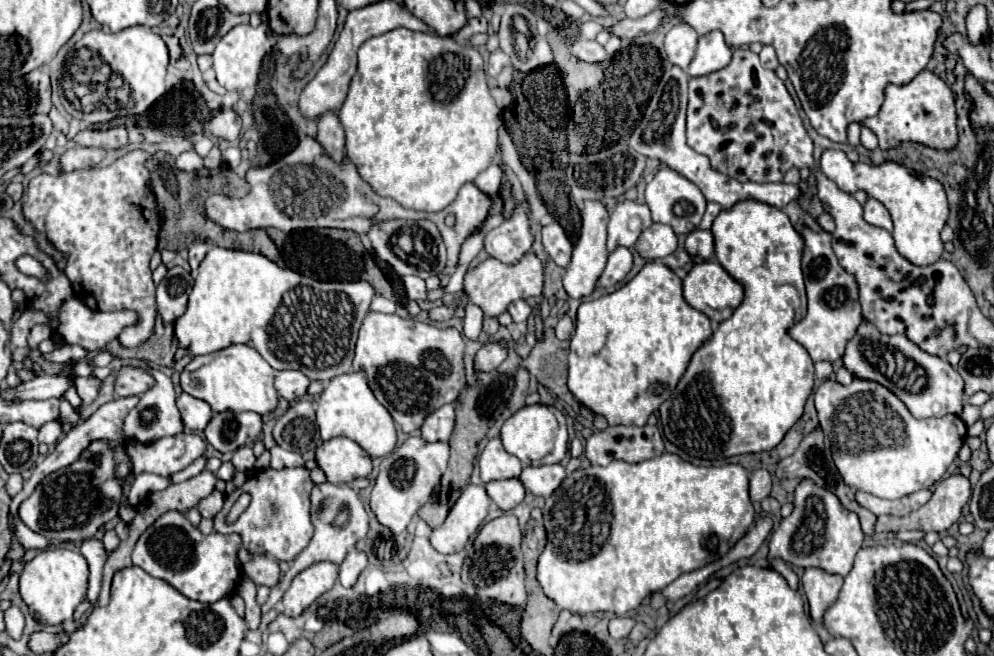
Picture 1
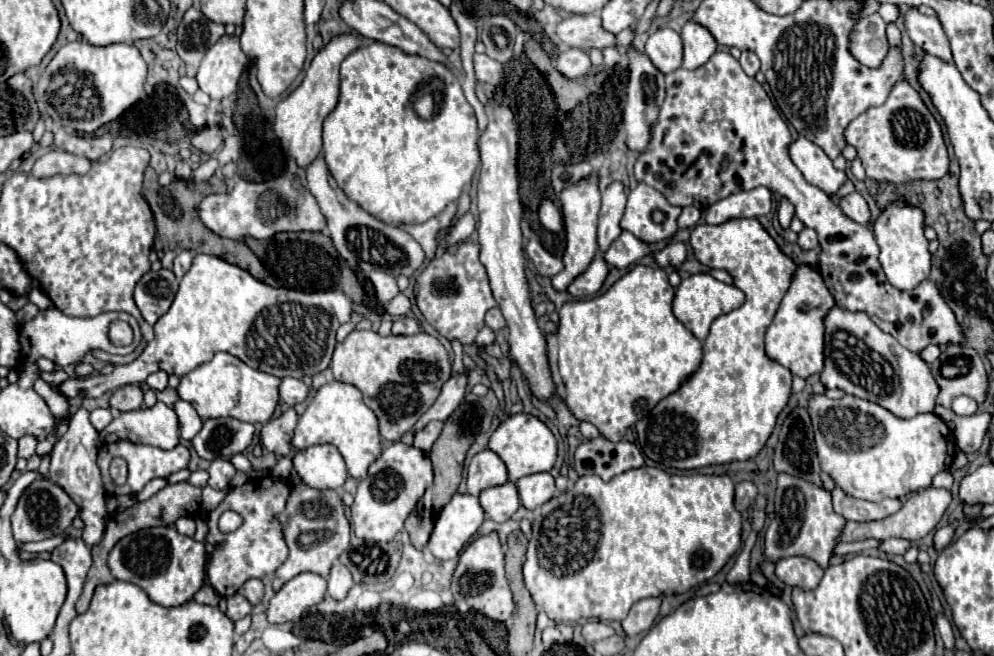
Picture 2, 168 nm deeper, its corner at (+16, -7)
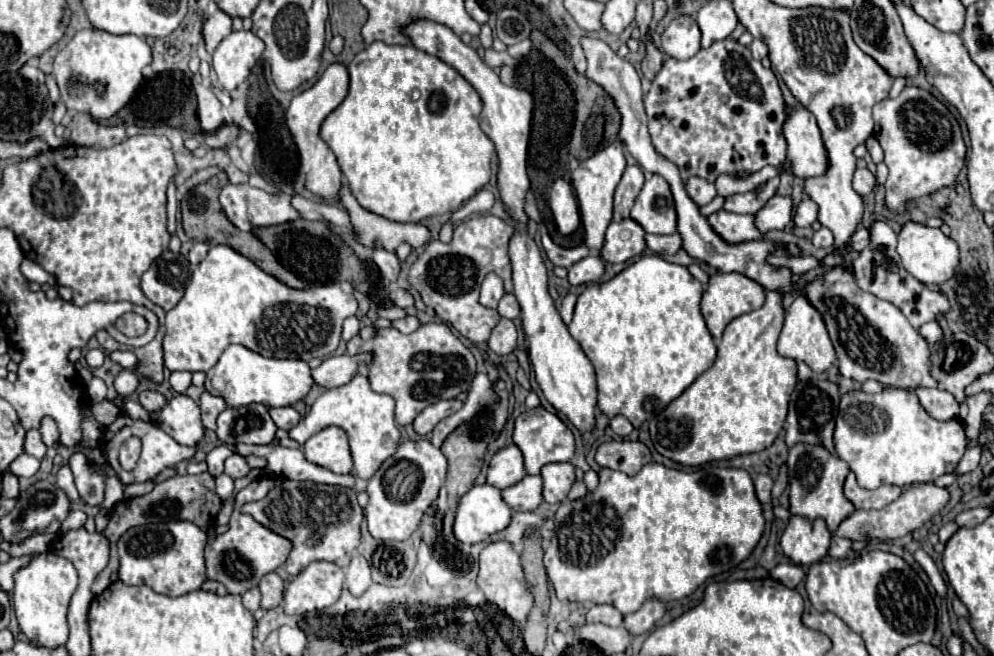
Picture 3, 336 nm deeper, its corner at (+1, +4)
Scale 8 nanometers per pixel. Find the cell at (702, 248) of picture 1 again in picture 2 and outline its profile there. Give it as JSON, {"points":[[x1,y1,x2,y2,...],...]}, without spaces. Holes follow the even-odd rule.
{"points":[[674,241,674,243,668,243,660,253,656,253,656,261,658,261,660,267,668,267,668,265,678,267,686,261,688,253,690,253,690,249,688,249,686,243]]}

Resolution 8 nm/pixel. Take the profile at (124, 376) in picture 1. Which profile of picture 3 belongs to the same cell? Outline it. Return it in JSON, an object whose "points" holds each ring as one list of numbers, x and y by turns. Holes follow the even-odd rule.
{"points":[[145,390,145,392,141,392,139,394,139,402,141,402,141,406,145,408,145,410,149,410,149,412,159,412,163,406,165,406,165,396,161,394,161,392,157,392,157,390]]}

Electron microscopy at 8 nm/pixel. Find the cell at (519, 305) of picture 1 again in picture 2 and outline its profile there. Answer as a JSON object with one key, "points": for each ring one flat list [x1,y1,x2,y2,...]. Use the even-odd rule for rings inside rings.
{"points":[[494,307,494,309,490,309,490,311,486,313,486,325,488,325,490,329,494,329,494,331,506,327,506,321,504,321,502,311,500,311,498,307]]}

